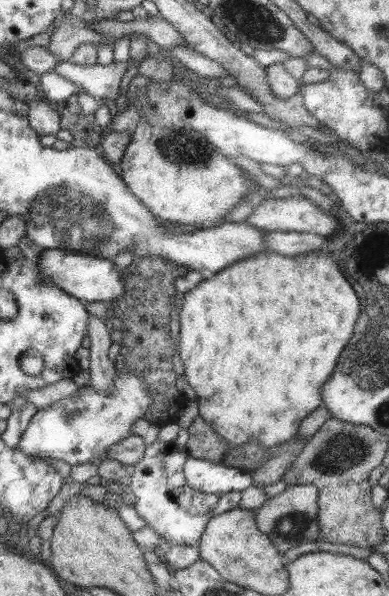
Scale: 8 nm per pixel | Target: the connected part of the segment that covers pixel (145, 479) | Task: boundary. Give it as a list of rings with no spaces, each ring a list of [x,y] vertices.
[[[155,440],[144,448],[143,456],[133,464],[133,474],[130,475],[130,484],[128,485],[128,499],[131,507],[136,511],[141,520],[153,529],[153,532],[163,540],[163,547],[167,546],[193,546],[197,545],[199,538],[204,532],[207,521],[218,515],[221,510],[238,508],[240,493],[227,494],[205,494],[202,491],[191,489],[184,480],[182,472],[183,463],[187,460],[189,454],[186,449],[177,450],[171,446],[171,442]]]

